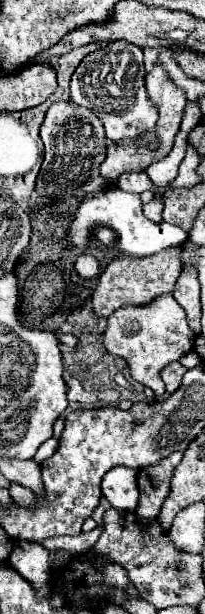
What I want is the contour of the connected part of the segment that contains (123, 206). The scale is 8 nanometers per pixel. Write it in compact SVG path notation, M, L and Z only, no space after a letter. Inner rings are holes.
M106 189L102 193L88 193L80 201L74 219L70 221L66 243L70 247L80 247L80 249L88 247L90 239L94 237L92 233L96 227L110 227L114 233L118 233L116 247L118 247L118 255L124 255L124 257L148 257L158 251L178 247L188 239L186 231L182 231L170 223L162 221L158 225L158 223L152 223L150 219L146 219L142 213L140 197L136 193L126 193L122 189Z

